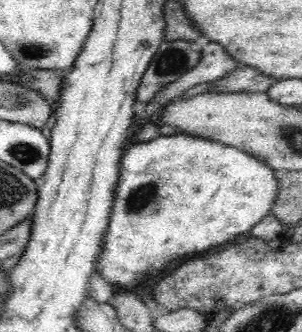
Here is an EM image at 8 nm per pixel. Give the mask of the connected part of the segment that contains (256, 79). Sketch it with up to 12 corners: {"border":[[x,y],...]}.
{"border":[[248,65],[210,83],[209,91],[268,92],[275,79]]}

